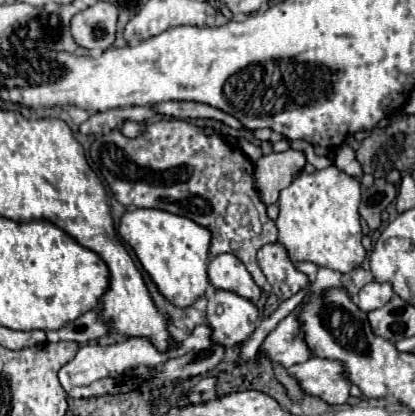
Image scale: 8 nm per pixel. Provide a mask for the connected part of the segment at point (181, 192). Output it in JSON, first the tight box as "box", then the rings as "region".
{"box":[91,119,279,293],"region":[[[161,119],[151,121],[147,125],[147,131],[141,137],[129,139],[119,133],[119,129],[101,135],[91,145],[91,159],[97,165],[103,179],[109,183],[115,199],[125,207],[153,207],[163,209],[175,215],[189,217],[191,221],[207,227],[211,231],[211,249],[209,255],[217,257],[221,253],[233,253],[251,273],[253,281],[267,293],[271,293],[271,285],[267,283],[265,275],[261,273],[257,265],[257,251],[267,243],[277,243],[279,231],[275,229],[275,223],[267,217],[267,209],[263,201],[259,199],[255,187],[253,187],[253,163],[249,157],[229,143],[223,143],[219,135],[207,135],[197,125],[191,125],[187,121],[179,119]]]}

